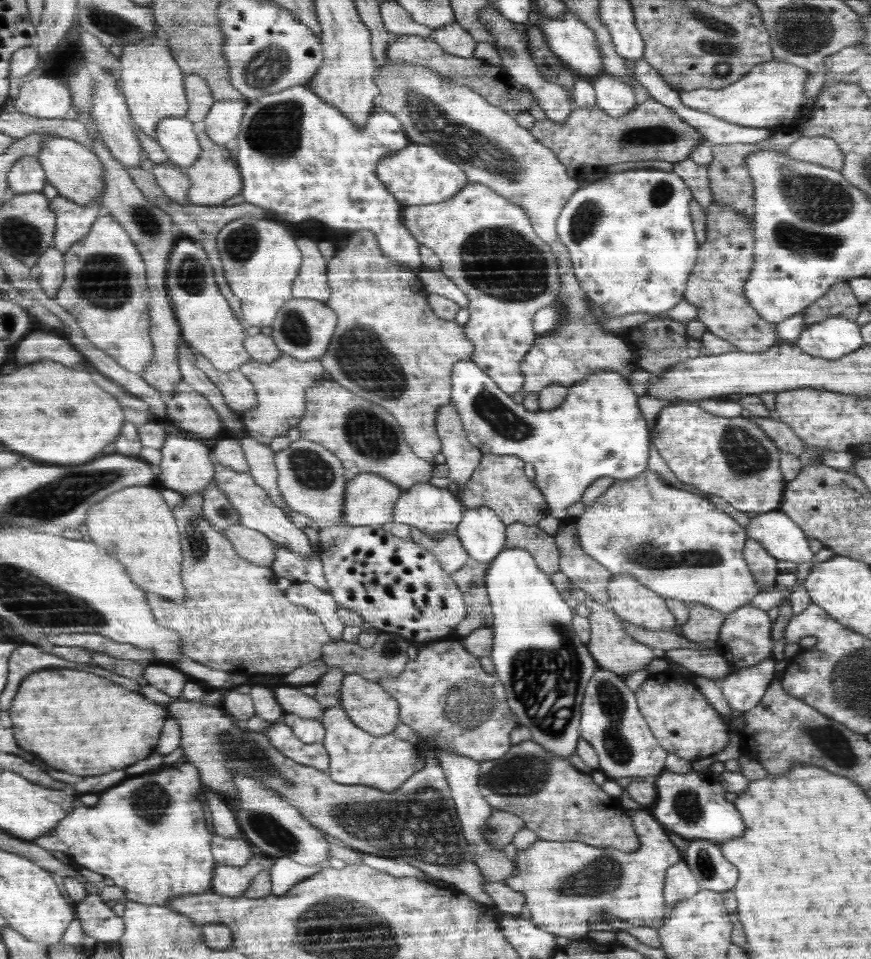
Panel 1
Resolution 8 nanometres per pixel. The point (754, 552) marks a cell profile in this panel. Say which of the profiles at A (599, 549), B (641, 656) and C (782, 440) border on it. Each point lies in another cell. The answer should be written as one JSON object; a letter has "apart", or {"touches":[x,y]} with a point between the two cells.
{"A":{"touches":[753,576]},"B":"apart","C":"apart"}

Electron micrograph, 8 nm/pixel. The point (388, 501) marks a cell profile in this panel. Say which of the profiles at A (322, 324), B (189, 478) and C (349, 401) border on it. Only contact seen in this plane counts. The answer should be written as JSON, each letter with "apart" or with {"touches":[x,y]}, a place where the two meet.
{"A":"apart","B":"apart","C":{"touches":[380,476]}}

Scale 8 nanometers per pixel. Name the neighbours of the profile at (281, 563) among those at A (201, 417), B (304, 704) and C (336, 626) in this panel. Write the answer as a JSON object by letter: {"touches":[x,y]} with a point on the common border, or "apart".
{"A":"apart","B":"apart","C":{"touches":[311,584]}}

